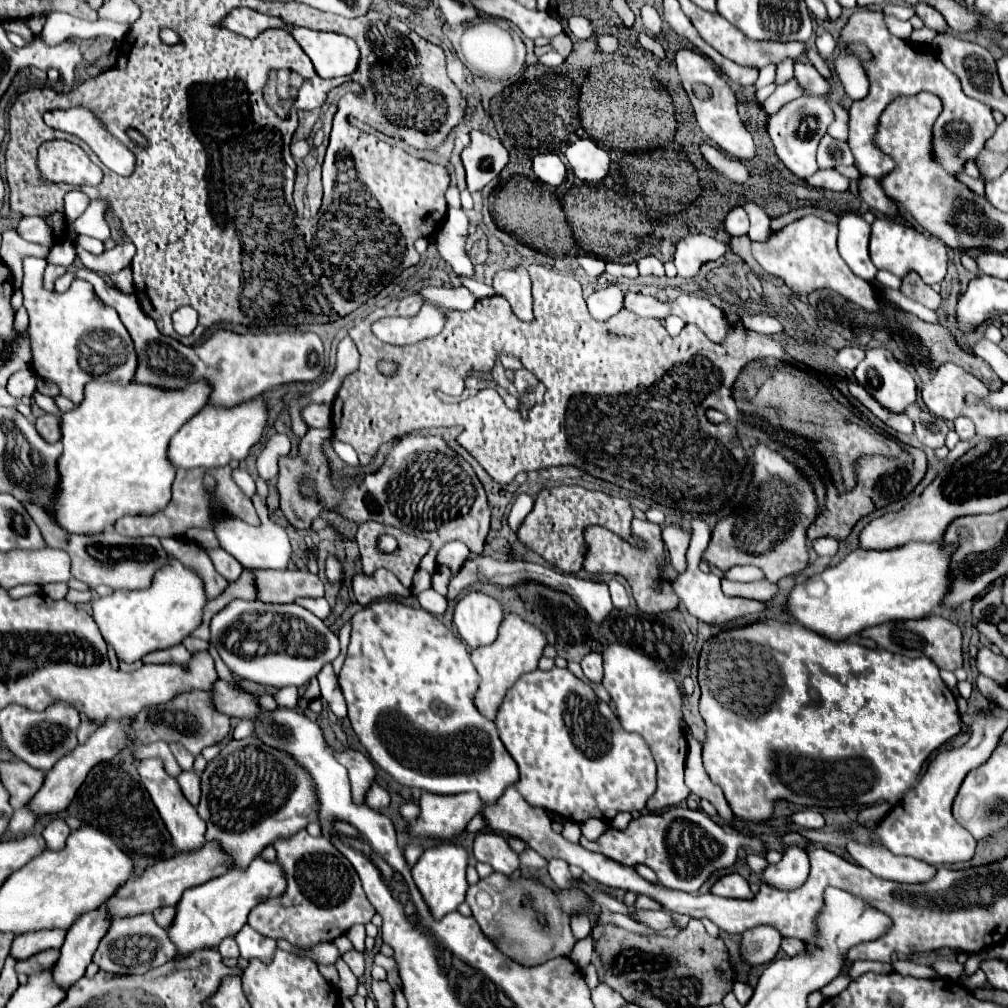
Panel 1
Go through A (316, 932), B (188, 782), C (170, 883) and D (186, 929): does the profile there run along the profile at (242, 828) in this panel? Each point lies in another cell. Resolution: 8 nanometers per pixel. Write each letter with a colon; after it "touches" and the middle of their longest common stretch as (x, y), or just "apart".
A: touches (291, 836)
B: touches (200, 790)
C: touches (218, 847)
D: touches (246, 867)

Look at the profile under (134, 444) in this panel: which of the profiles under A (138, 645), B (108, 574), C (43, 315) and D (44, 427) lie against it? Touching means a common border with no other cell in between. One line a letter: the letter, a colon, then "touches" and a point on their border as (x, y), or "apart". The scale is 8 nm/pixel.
A: apart
B: touches (74, 533)
C: touches (100, 381)
D: touches (59, 429)

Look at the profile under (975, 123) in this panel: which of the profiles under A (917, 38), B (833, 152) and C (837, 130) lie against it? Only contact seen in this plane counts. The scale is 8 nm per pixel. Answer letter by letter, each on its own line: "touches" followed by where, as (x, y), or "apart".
A: touches (916, 45)
B: touches (851, 152)
C: touches (848, 127)

